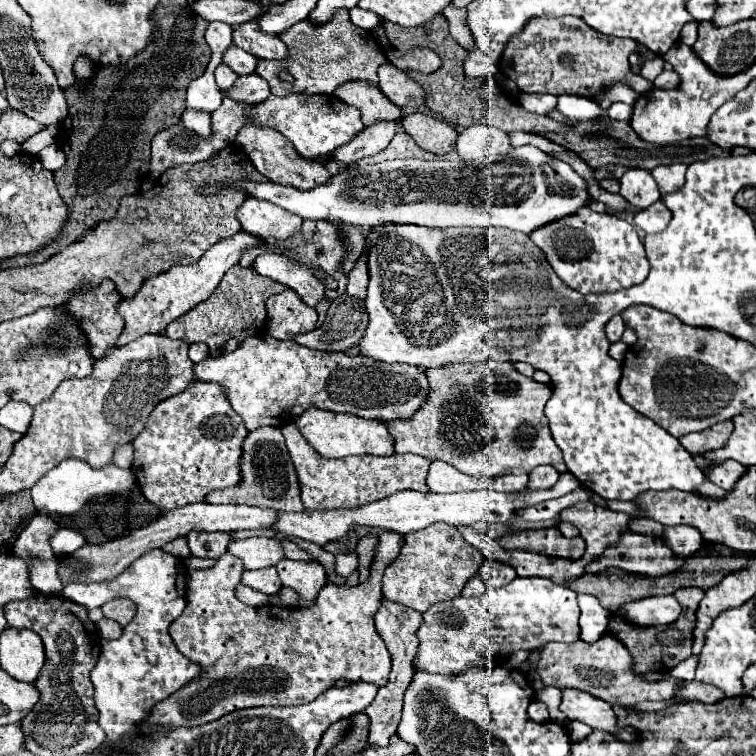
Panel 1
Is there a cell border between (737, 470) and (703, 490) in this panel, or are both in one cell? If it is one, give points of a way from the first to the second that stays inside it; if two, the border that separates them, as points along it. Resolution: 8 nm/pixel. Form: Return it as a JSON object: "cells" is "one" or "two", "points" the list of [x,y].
{"cells":"two","points":[[707,478],[711,482],[717,484],[717,486],[720,486],[726,493]]}

